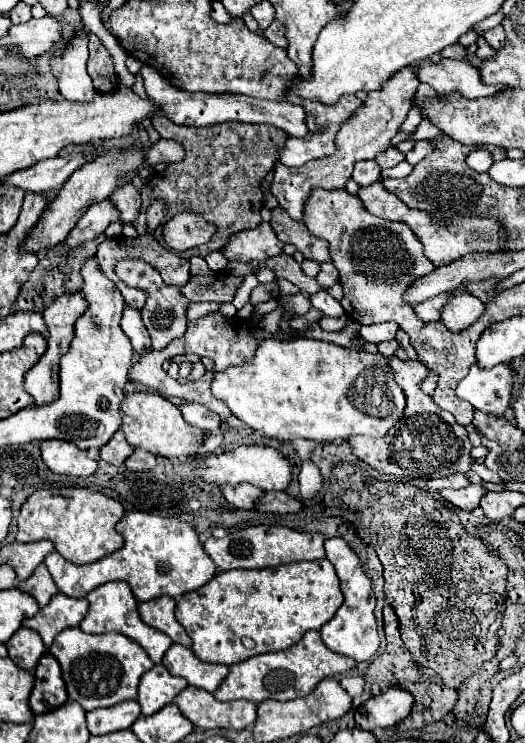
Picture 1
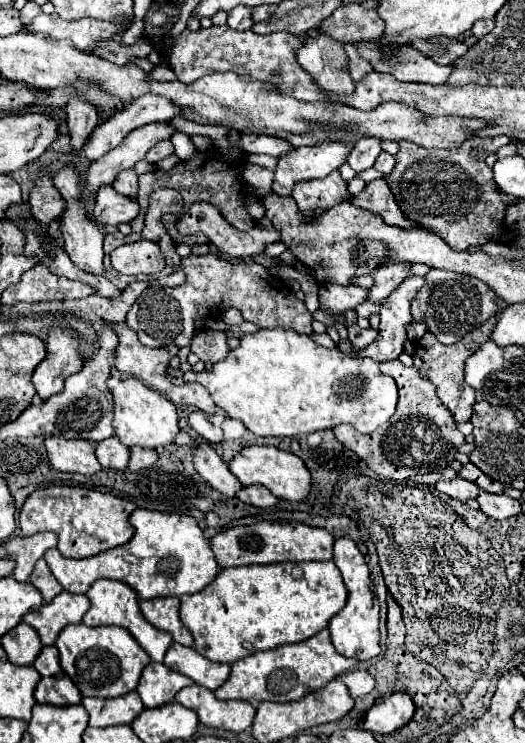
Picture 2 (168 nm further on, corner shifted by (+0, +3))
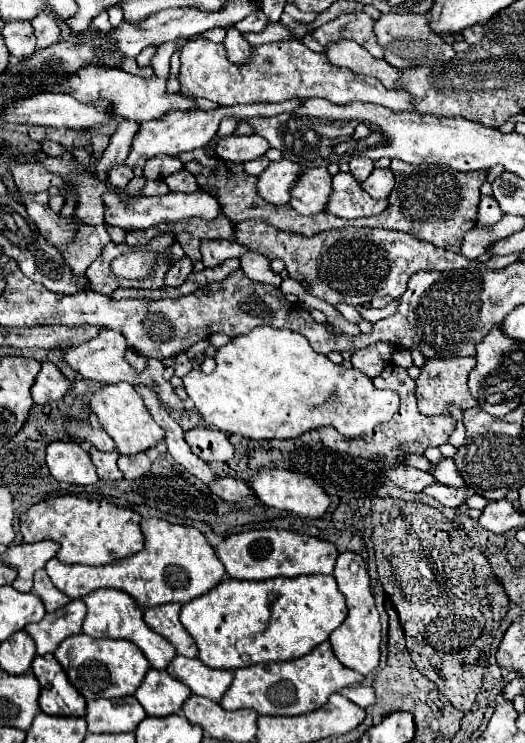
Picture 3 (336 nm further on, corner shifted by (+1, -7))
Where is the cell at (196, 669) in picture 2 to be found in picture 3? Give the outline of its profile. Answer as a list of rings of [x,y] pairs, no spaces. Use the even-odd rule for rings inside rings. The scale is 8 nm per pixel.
[[[176,656],[166,672],[186,684],[192,694],[210,698],[218,702],[222,694],[228,690],[228,684],[232,684],[232,672],[230,670],[212,670],[198,658],[184,658]]]

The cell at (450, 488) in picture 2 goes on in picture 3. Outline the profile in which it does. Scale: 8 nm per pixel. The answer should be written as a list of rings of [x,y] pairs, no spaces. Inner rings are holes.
[[[436,482],[428,488],[424,488],[424,492],[448,508],[458,508],[458,506],[466,504],[466,490],[462,490],[462,488],[450,488],[450,486]]]

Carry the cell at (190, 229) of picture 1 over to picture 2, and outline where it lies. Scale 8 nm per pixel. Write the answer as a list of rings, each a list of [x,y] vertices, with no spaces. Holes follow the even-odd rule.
[[[197,202],[189,208],[189,212],[185,216],[179,218],[179,232],[181,236],[191,236],[195,232],[203,232],[211,244],[215,244],[223,254],[231,256],[231,258],[239,258],[239,256],[255,256],[261,254],[265,250],[265,244],[269,242],[277,242],[279,240],[279,232],[275,232],[275,228],[271,230],[261,230],[257,226],[253,226],[251,230],[237,230],[235,226],[231,226],[229,222],[225,222],[225,218],[219,214],[219,210],[207,202]]]

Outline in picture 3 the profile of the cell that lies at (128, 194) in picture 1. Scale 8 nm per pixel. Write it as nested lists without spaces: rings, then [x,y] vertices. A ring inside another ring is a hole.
[[[118,166],[118,168],[112,168],[112,170],[110,170],[110,178],[108,178],[108,182],[114,184],[114,188],[126,188],[126,184],[128,184],[132,178],[134,178],[132,168]]]

